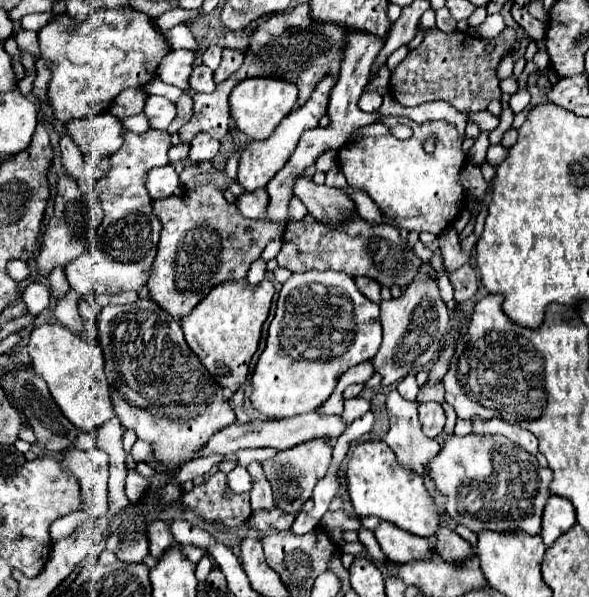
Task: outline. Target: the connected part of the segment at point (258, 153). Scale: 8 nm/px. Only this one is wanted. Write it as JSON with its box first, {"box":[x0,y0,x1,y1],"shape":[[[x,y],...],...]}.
{"box":[239,74,337,190],"shape":[[[329,74],[329,78],[323,78],[319,84],[317,84],[317,90],[311,94],[311,98],[291,110],[283,120],[281,124],[275,128],[275,132],[267,138],[267,140],[251,140],[249,146],[243,150],[241,158],[239,158],[239,184],[245,188],[245,190],[257,190],[257,188],[265,188],[267,182],[287,164],[289,156],[293,154],[301,134],[307,130],[307,128],[317,128],[319,126],[319,120],[321,116],[325,116],[325,110],[327,110],[327,102],[329,102],[329,92],[333,90],[333,86],[337,84],[337,78],[333,78]]]}

